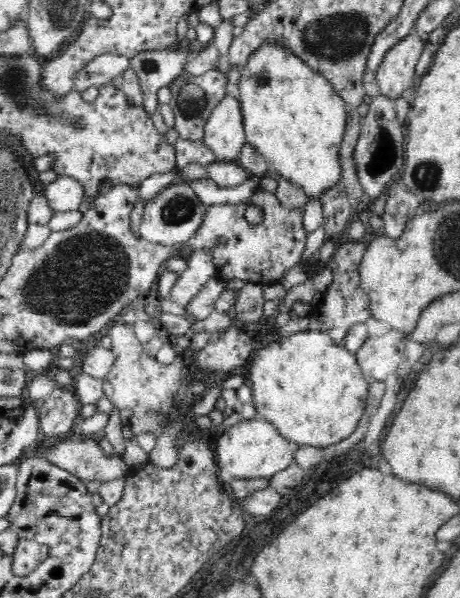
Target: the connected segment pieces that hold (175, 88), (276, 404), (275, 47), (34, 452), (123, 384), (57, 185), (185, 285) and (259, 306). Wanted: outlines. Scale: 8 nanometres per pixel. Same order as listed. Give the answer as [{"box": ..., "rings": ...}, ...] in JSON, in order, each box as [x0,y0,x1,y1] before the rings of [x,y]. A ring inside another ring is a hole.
[{"box":[169,68,230,142],"rings":[[[212,68],[204,75],[191,77],[183,72],[179,78],[169,85],[172,98],[169,102],[175,114],[175,129],[180,138],[203,142],[204,127],[207,118],[218,103],[226,96],[226,89],[229,85],[230,72],[221,72],[217,68]]]},{"box":[243,328,370,447],"rings":[[[310,328],[282,338],[277,336],[276,340],[258,348],[243,371],[246,384],[252,389],[258,416],[271,422],[295,446],[325,447],[347,437],[362,416],[370,384],[358,366],[355,353],[351,353],[342,343],[336,344],[328,333]]]},{"box":[238,40,348,197],"rings":[[[276,40],[276,41],[262,41],[255,49],[252,49],[247,54],[246,64],[244,68],[240,70],[240,78],[238,78],[238,98],[239,110],[241,110],[242,115],[242,126],[244,130],[244,135],[246,141],[252,145],[272,166],[272,170],[277,170],[286,179],[290,179],[292,182],[296,182],[306,191],[306,196],[314,195],[318,197],[321,192],[328,187],[331,187],[339,177],[339,162],[338,162],[338,151],[339,145],[342,144],[342,138],[344,138],[345,131],[345,120],[348,118],[346,114],[346,106],[343,98],[336,92],[334,85],[330,83],[330,79],[326,77],[322,72],[311,68],[307,62],[305,62],[298,53],[294,53],[286,41]]]},{"box":[16,433,128,483],"rings":[[[72,433],[68,438],[58,442],[56,446],[50,446],[50,448],[40,448],[40,450],[35,449],[35,446],[24,452],[22,458],[18,458],[16,465],[21,463],[24,457],[41,458],[45,460],[48,464],[52,464],[55,468],[64,471],[70,471],[78,476],[86,483],[89,481],[110,481],[117,480],[118,478],[123,478],[127,475],[128,464],[117,455],[108,455],[104,449],[102,449],[102,436],[96,437],[86,437],[82,433]]]},{"box":[102,322,186,436],"rings":[[[117,322],[111,324],[108,331],[115,359],[111,371],[102,379],[103,394],[119,410],[131,411],[129,425],[135,436],[142,432],[156,435],[173,412],[177,392],[182,385],[180,364],[186,357],[176,358],[174,364],[160,364],[155,357],[152,358],[143,351],[143,344],[136,337],[134,326]]]},{"box":[43,177,83,212],"rings":[[[56,177],[43,188],[48,206],[53,212],[78,211],[83,199],[82,186],[72,177]]]},{"box":[168,250,216,306],"rings":[[[196,250],[187,255],[186,263],[185,269],[177,273],[178,278],[168,296],[182,306],[186,306],[213,278],[212,276],[216,275],[211,256],[205,250]]]},{"box":[230,283,266,325],"rings":[[[246,283],[240,291],[235,292],[236,300],[230,310],[234,325],[254,324],[263,315],[263,305],[266,300],[262,295],[262,285]]]}]

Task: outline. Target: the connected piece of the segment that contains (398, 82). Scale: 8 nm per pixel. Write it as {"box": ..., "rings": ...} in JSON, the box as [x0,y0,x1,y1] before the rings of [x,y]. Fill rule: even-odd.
{"box":[374,31,425,100],"rings":[[[415,31],[406,34],[404,38],[396,41],[382,57],[382,64],[378,66],[378,70],[374,72],[380,92],[392,97],[395,100],[407,88],[412,87],[414,82],[415,67],[419,61],[420,54],[424,48],[425,42],[422,41],[421,36]]]}

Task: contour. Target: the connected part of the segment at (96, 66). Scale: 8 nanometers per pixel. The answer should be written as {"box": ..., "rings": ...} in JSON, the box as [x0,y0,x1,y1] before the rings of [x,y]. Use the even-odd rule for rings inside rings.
{"box":[74,54,129,94],"rings":[[[102,54],[92,58],[74,78],[74,89],[80,94],[90,87],[110,84],[115,77],[122,75],[129,67],[129,58],[118,54]]]}

